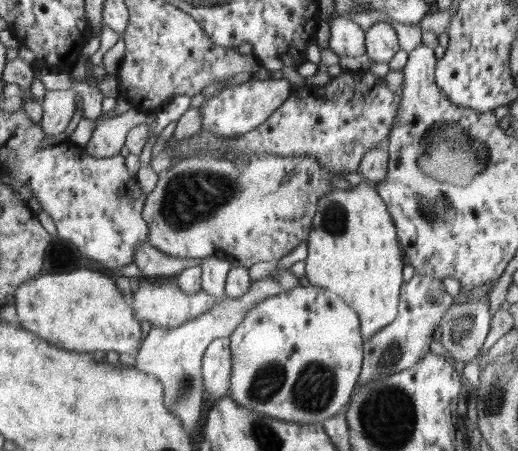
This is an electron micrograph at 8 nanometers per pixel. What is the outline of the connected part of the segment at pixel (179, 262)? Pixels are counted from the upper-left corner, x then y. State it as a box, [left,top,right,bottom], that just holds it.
[134,242,202,277]

